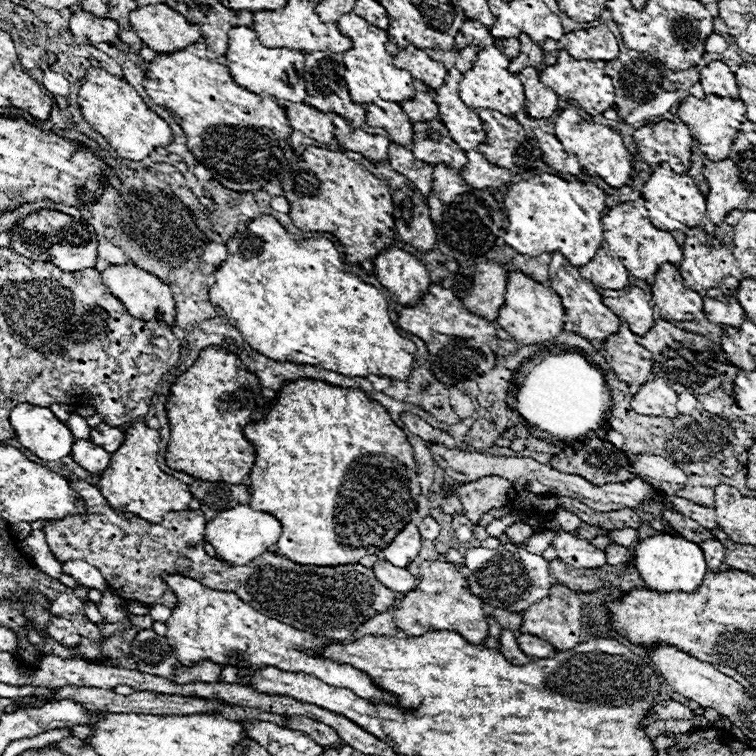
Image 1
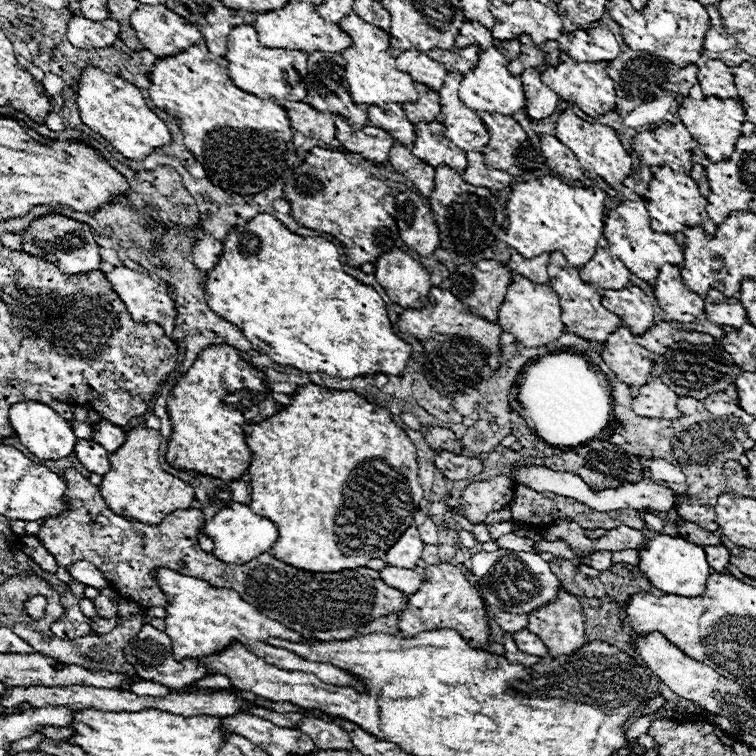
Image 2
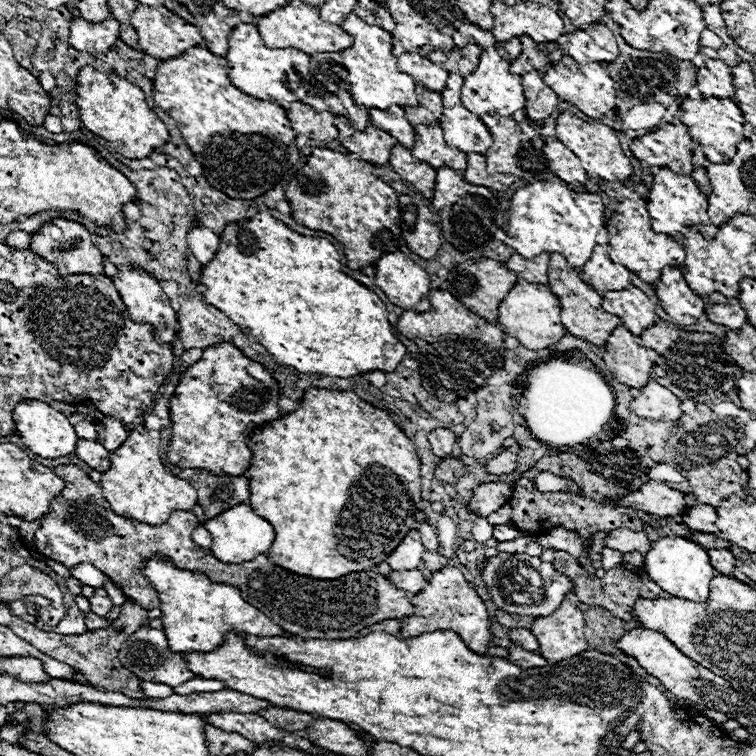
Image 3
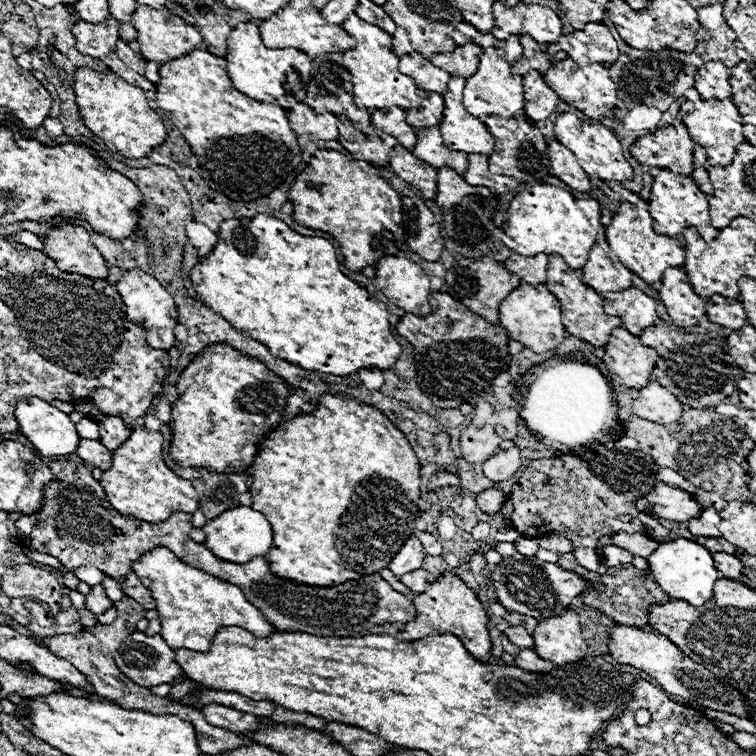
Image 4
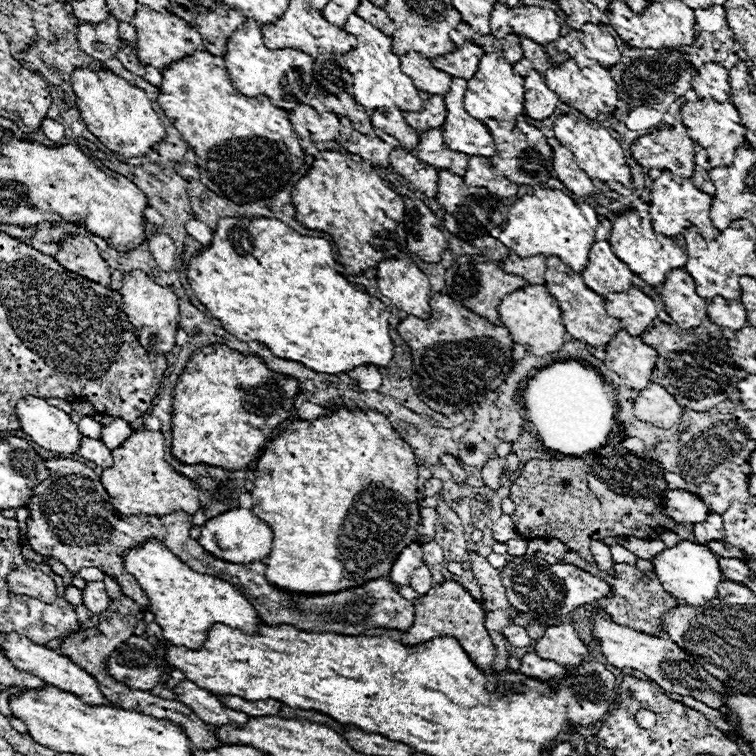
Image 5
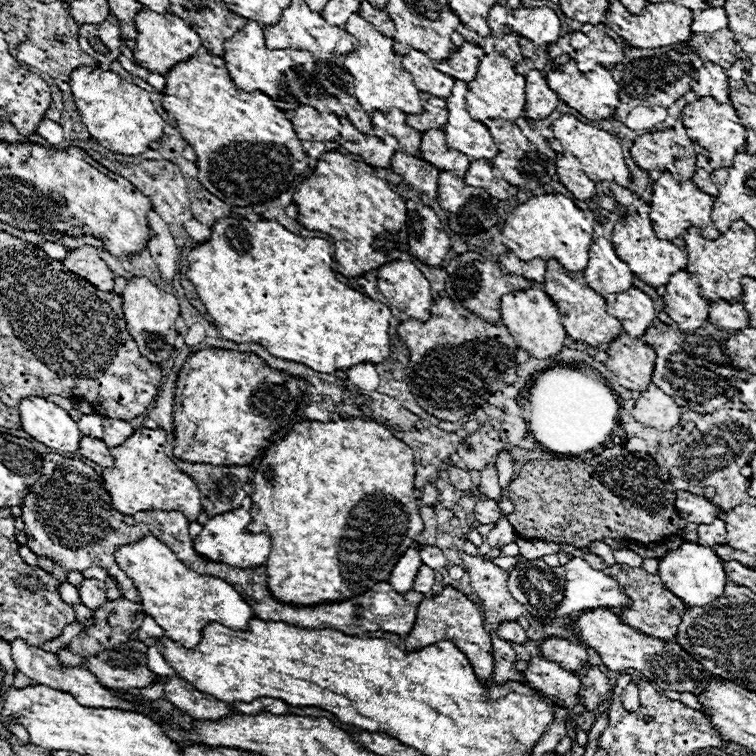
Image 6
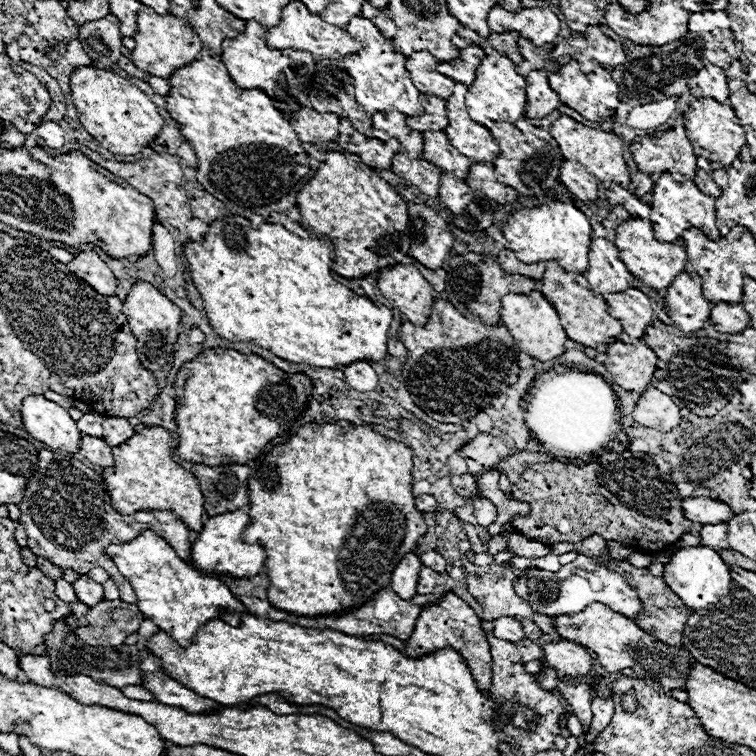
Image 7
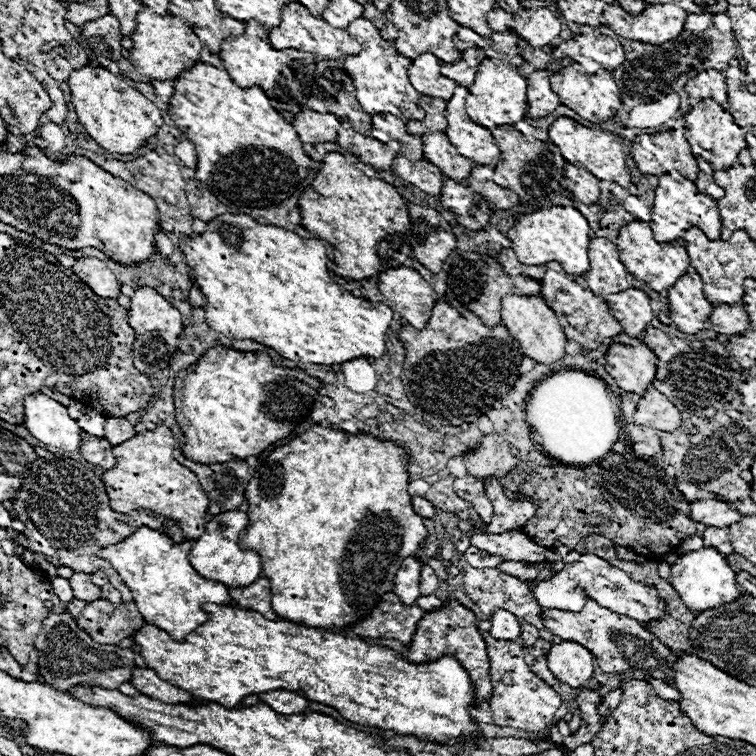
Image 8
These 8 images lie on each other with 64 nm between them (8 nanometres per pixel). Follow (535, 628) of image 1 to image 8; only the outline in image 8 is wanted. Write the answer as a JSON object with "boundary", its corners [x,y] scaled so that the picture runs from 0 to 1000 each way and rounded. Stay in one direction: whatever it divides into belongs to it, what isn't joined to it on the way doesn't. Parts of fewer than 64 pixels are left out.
{"boundary":[[[762,849],[733,852],[722,865],[722,876],[728,889],[757,910],[772,910],[786,889],[786,868]]]}

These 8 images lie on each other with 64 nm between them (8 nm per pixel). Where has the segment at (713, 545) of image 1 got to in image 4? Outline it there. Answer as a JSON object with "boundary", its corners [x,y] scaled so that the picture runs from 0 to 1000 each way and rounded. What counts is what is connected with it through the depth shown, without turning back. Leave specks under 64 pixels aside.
{"boundary":[[[958,730],[944,733],[944,746],[950,746],[950,754],[958,759],[958,765],[979,770],[979,765],[984,759],[984,749],[974,735],[963,735]]]}

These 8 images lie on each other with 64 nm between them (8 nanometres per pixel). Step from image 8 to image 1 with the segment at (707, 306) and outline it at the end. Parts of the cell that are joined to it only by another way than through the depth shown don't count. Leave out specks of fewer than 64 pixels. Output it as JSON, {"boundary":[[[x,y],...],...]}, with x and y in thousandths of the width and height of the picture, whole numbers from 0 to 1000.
{"boundary":[[[876,349],[862,376],[865,402],[889,418],[889,423],[918,426],[931,410],[931,397],[923,386],[905,381],[902,365],[892,349]]]}

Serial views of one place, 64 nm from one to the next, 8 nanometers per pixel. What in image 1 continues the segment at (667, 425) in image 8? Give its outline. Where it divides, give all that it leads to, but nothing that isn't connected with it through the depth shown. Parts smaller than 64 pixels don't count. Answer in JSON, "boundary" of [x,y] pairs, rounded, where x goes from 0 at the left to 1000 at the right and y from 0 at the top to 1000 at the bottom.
{"boundary":[[[862,497],[839,521],[836,540],[839,540],[839,545],[854,548],[854,550],[894,553],[897,550],[894,529],[897,529],[897,521],[884,511],[884,505],[870,497]]]}

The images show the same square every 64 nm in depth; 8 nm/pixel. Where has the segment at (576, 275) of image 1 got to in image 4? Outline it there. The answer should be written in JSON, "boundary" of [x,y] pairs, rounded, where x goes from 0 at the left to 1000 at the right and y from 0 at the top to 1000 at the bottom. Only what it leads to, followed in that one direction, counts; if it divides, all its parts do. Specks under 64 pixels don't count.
{"boundary":[[[725,339],[725,384],[741,397],[741,407],[743,407],[743,429],[749,434],[751,442],[772,450],[772,452],[780,452],[783,458],[799,458],[810,442],[812,434],[820,431],[820,421],[815,418],[804,418],[796,407],[796,392],[788,389],[780,378],[775,378],[767,362],[762,357],[757,357],[746,344],[743,339]]]}

